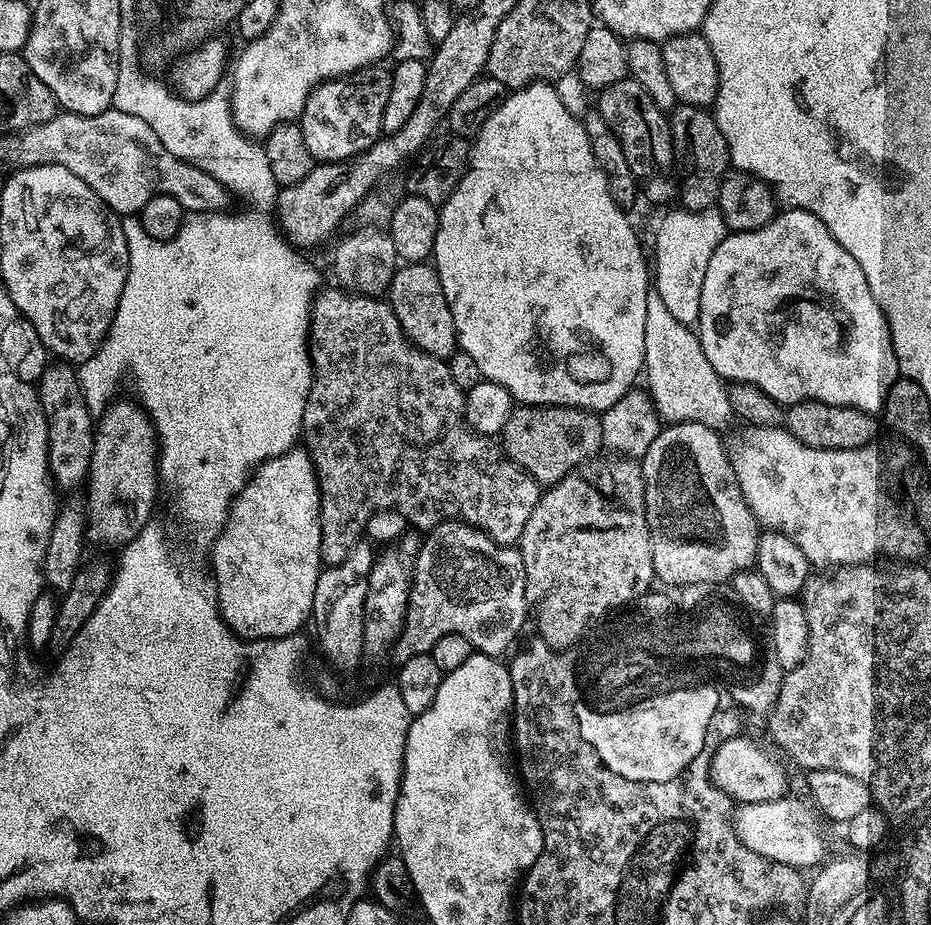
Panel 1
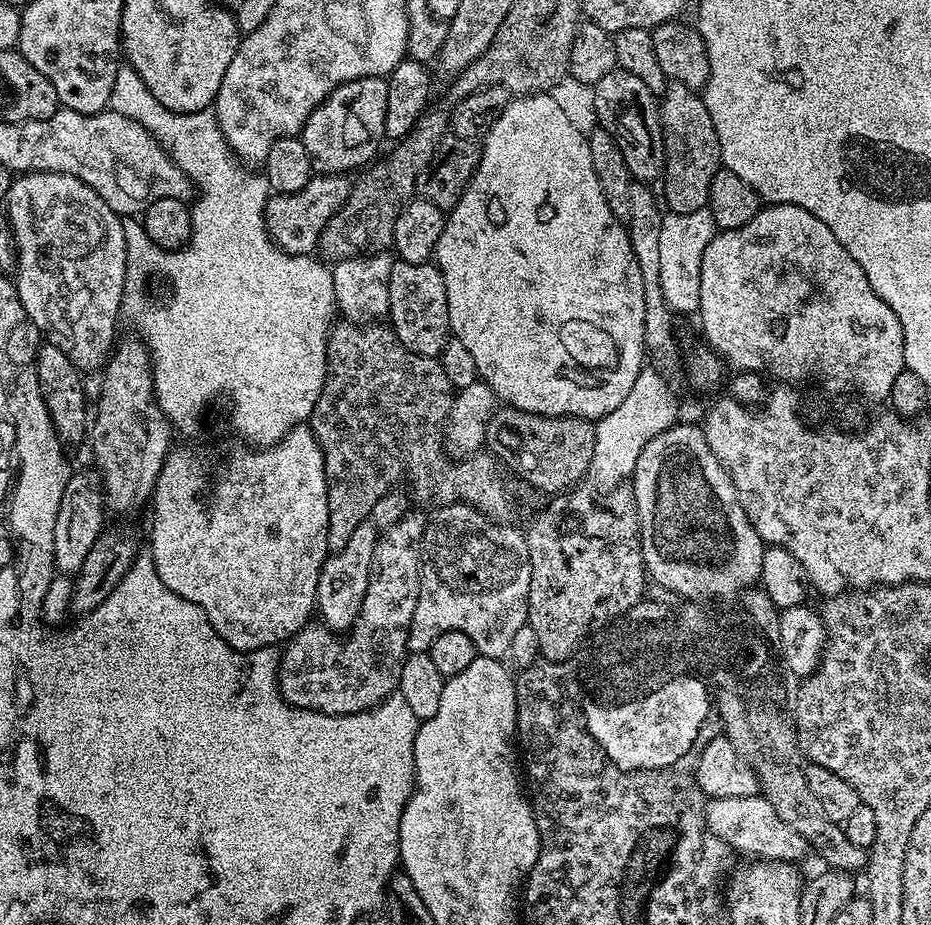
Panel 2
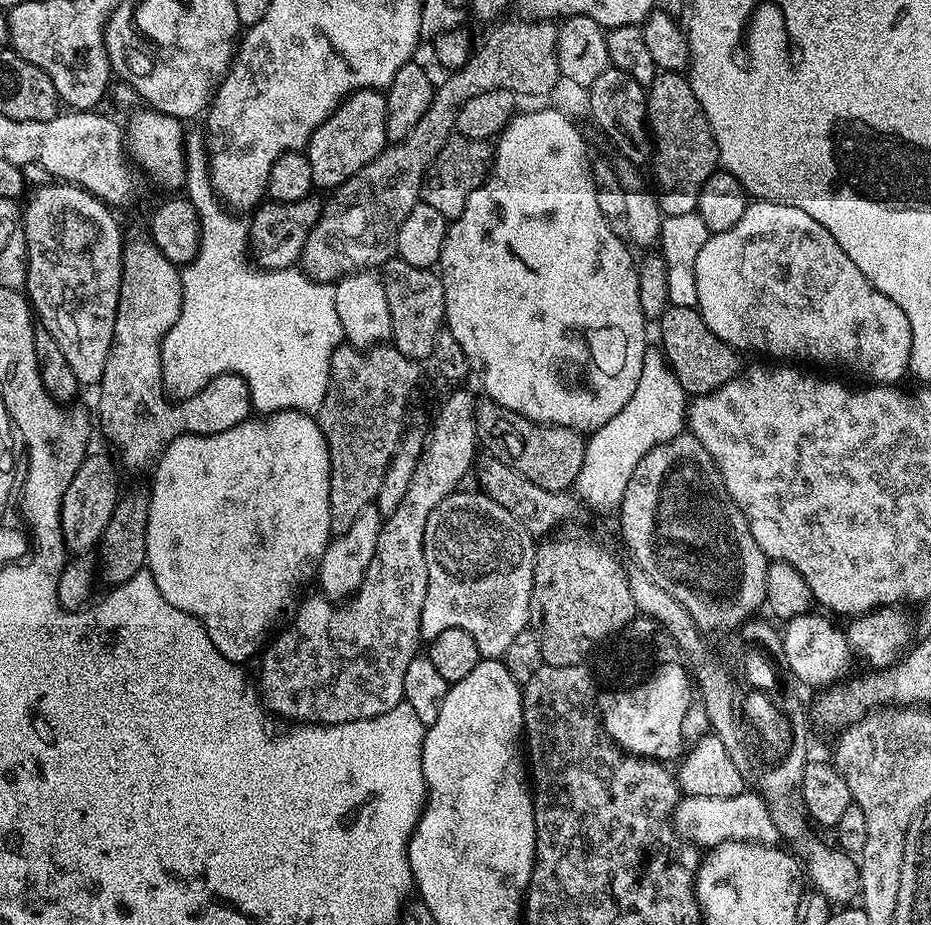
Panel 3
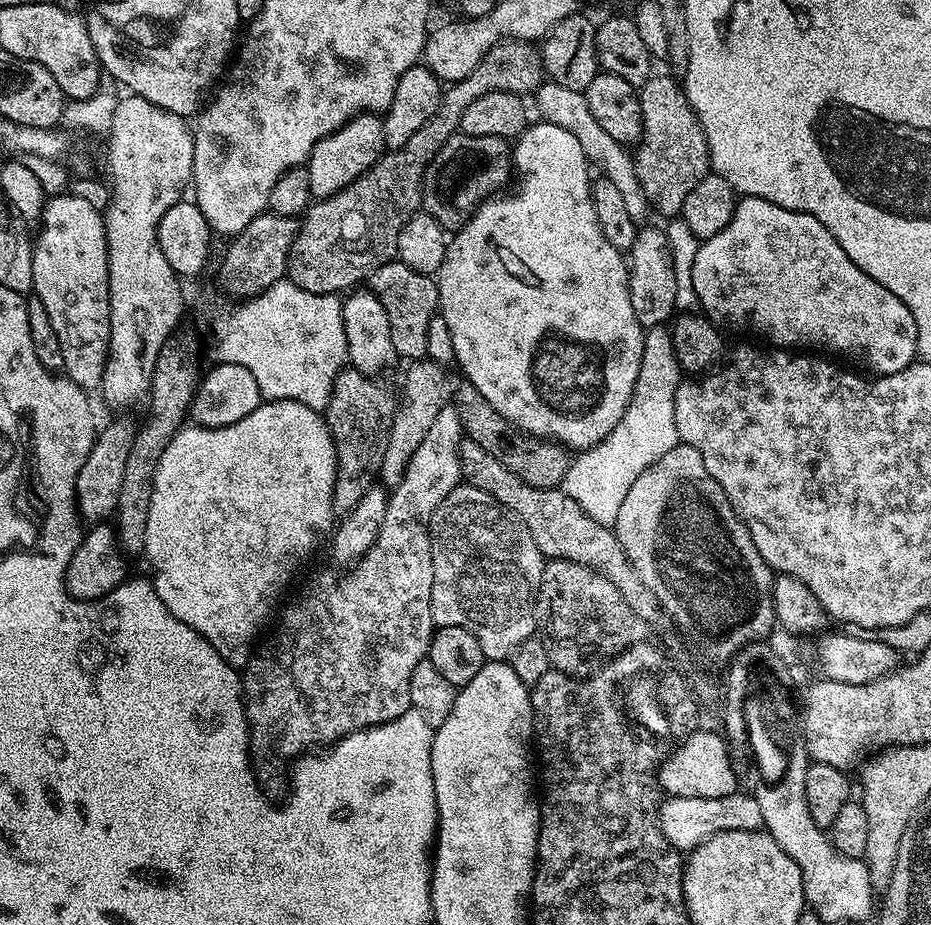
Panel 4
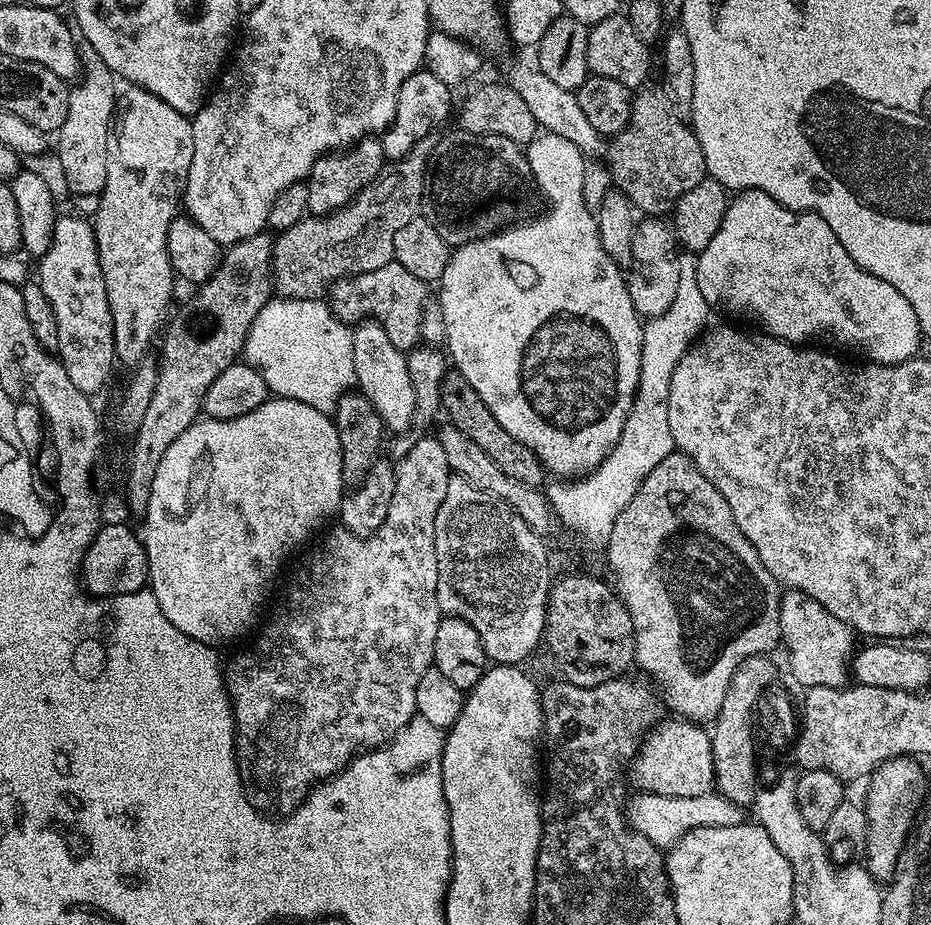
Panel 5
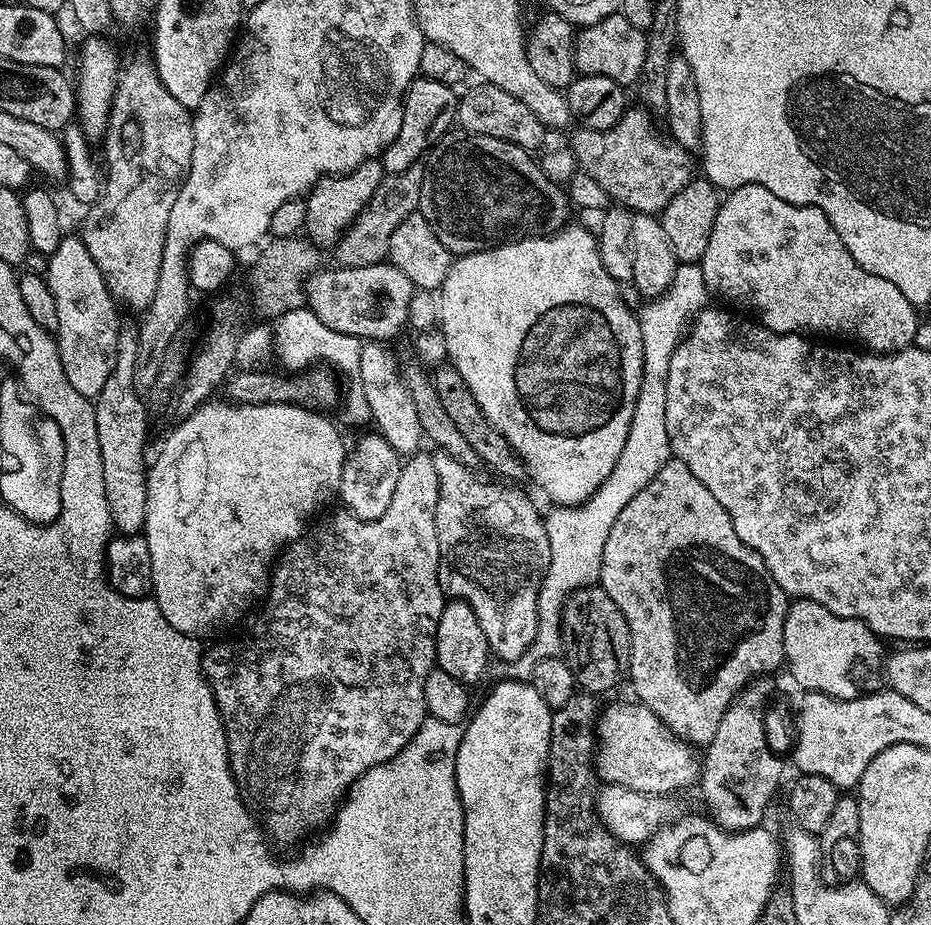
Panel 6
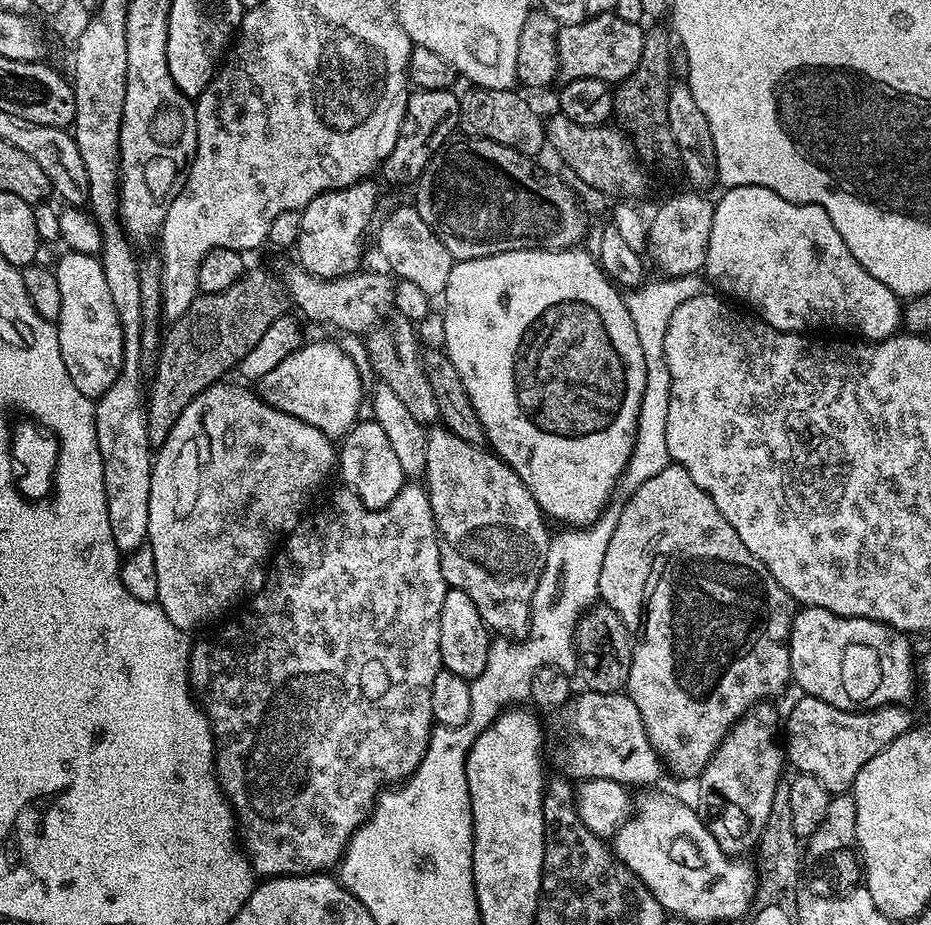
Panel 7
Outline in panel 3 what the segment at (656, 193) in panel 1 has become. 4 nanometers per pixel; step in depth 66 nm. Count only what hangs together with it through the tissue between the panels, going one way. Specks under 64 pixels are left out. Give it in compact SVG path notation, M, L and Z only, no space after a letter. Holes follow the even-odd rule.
M609 66L594 78L588 87L588 112L592 120L608 135L608 140L620 151L625 160L632 161L637 166L651 161L654 156L654 141L652 127L648 124L648 93L645 85L630 78L628 72Z

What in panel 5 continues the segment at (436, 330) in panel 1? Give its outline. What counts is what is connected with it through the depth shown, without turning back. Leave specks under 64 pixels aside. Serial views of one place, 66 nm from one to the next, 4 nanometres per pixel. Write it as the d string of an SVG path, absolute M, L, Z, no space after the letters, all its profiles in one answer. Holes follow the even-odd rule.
M393 262L378 266L378 270L370 270L366 274L347 276L333 284L330 289L330 307L332 313L349 326L369 318L377 320L386 330L390 342L394 342L400 352L407 354L422 340L420 327L424 308L430 301L428 288L426 281L410 274L406 266Z

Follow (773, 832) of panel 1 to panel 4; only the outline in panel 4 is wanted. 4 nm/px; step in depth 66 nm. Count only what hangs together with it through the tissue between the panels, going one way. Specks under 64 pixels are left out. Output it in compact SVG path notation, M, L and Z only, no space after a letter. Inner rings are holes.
M743 790L731 792L726 798L682 798L668 796L661 799L658 813L658 823L662 834L672 847L681 853L687 854L699 846L706 838L726 830L750 830L751 832L763 829L762 813L758 808L755 795L748 796Z

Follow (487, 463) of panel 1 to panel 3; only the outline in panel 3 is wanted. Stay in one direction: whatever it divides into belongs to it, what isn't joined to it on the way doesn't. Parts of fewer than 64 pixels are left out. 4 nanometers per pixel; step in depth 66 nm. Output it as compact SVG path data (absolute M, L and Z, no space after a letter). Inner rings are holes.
M344 342L334 350L326 398L322 398L322 406L315 413L330 454L330 526L333 533L350 530L354 518L358 518L362 510L373 507L382 478L386 478L386 466L390 466L400 437L404 435L404 419L408 416L408 403L420 384L420 368L417 361L406 358L406 354L399 352L391 343L363 349Z

